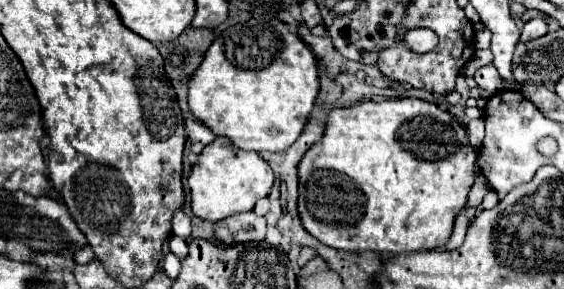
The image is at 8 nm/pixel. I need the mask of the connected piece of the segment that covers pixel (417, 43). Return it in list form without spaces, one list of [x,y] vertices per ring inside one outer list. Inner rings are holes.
[[[415,29],[415,31],[407,31],[405,43],[415,53],[427,53],[437,45],[437,35],[427,29]]]

